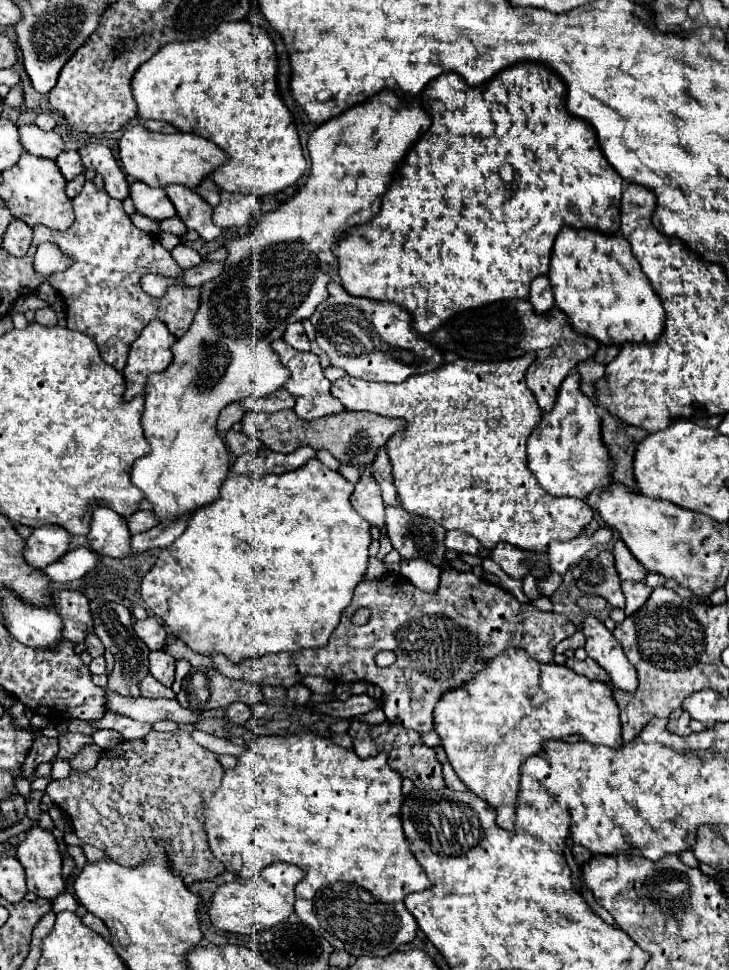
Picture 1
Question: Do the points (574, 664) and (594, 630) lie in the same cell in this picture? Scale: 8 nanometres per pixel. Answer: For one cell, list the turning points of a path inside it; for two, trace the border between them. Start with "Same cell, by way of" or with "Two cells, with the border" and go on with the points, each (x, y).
Two cells, with the border (588, 657), (594, 659), (594, 661), (596, 661), (596, 663), (598, 663), (598, 665), (600, 665), (600, 667), (609, 675), (609, 683)

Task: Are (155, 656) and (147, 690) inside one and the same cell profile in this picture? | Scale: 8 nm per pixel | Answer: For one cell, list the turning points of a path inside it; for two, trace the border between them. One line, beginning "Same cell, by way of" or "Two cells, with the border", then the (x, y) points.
Two cells, with the border (150, 674), (152, 675), (152, 677), (154, 677), (154, 679), (160, 681), (162, 685), (171, 688)

